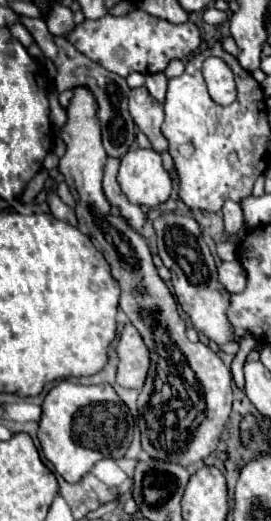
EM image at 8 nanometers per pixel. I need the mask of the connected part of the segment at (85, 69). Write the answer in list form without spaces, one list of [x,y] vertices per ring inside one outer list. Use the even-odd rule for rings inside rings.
[[[18,16],[18,22],[22,22],[26,26],[26,30],[34,36],[36,44],[42,48],[44,56],[48,56],[50,60],[54,60],[56,68],[58,68],[58,76],[56,76],[56,90],[64,92],[66,90],[66,74],[74,74],[76,76],[76,84],[80,86],[88,86],[92,90],[92,94],[98,100],[98,118],[102,124],[102,142],[104,148],[108,152],[108,156],[116,156],[122,158],[134,144],[136,140],[136,126],[134,120],[128,112],[128,94],[130,88],[126,84],[126,80],[106,68],[102,68],[100,64],[94,64],[88,56],[82,56],[82,52],[78,52],[66,38],[62,36],[54,36],[50,34],[46,20],[44,18],[28,18],[28,16]]]

